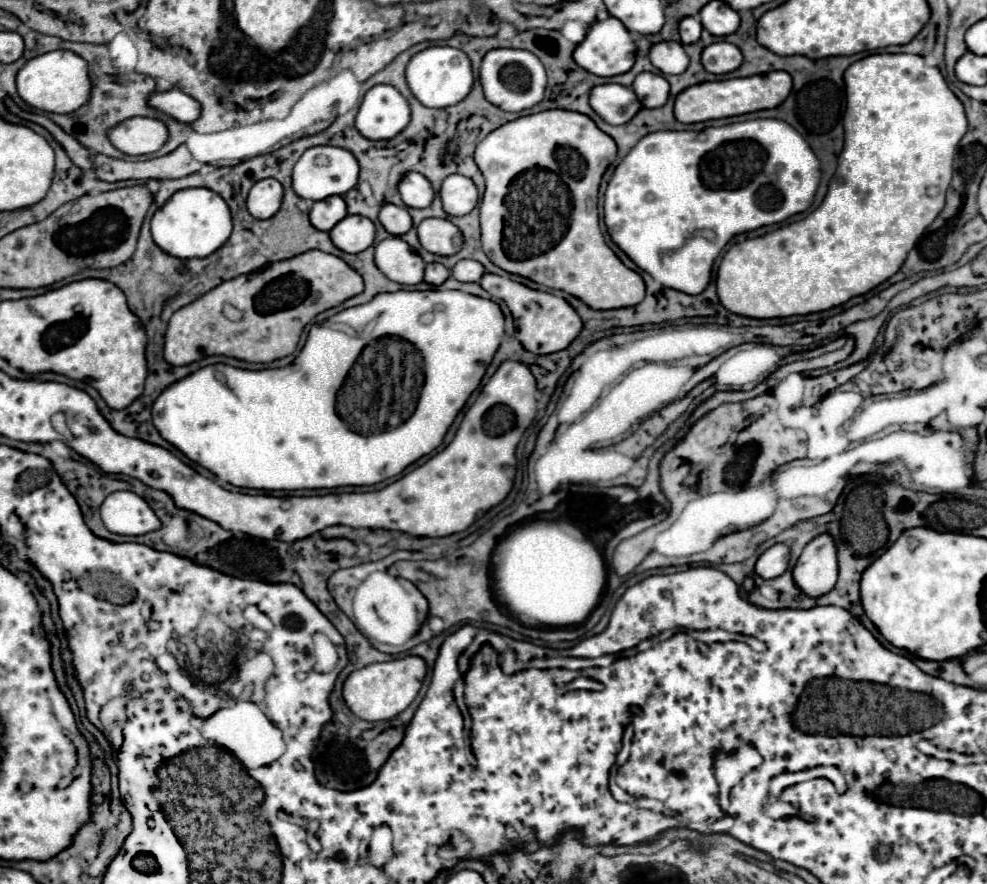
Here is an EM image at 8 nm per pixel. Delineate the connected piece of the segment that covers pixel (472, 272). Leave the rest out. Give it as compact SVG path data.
M460 260L452 268L452 276L460 282L478 282L484 276L484 266L476 260Z

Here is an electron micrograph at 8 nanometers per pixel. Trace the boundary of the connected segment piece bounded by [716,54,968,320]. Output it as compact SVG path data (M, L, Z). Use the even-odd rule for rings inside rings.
M870 54L854 64L850 64L844 72L844 80L846 80L846 116L844 116L844 150L838 156L838 168L830 180L828 186L828 194L824 198L824 202L820 204L820 208L816 208L814 212L810 212L806 218L788 224L784 228L778 228L770 234L734 244L726 256L720 262L718 268L718 278L716 278L716 288L718 288L718 298L722 302L722 306L738 316L748 316L748 318L758 318L758 320L768 320L768 318L788 318L788 316L800 316L800 314L814 314L814 312L822 312L822 310L830 310L834 306L842 306L846 304L850 298L854 296L862 296L870 290L874 290L876 286L880 286L882 282L886 282L890 276L894 276L900 266L904 264L908 252L914 248L916 240L926 232L926 228L936 220L936 216L940 214L940 210L944 208L944 194L946 188L952 180L952 162L954 162L954 154L958 148L958 142L962 140L962 136L968 130L968 122L966 122L966 114L964 114L964 106L962 102L954 96L954 92L948 88L948 84L944 82L942 74L938 68L928 66L924 62L922 56L916 54ZM928 188L936 188L940 192L936 192L936 196L928 196Z

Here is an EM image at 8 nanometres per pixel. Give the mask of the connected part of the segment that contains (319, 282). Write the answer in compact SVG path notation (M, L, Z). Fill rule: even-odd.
M322 250L302 252L294 258L268 264L266 268L258 270L256 274L244 274L244 276L238 276L234 280L228 280L226 284L220 284L220 286L212 288L210 292L206 292L204 296L200 296L198 300L194 300L192 304L176 310L172 314L172 318L168 322L168 330L166 330L164 360L172 366L186 366L186 364L202 360L204 356L222 354L222 356L232 356L232 358L246 360L246 362L268 364L272 360L278 360L278 358L292 354L296 350L304 326L316 314L320 314L322 310L328 310L332 306L342 304L344 300L360 294L362 290L364 290L362 276L354 268L350 268L342 258L326 254ZM224 304L232 304L234 308L238 308L244 314L242 320L230 322L222 314Z

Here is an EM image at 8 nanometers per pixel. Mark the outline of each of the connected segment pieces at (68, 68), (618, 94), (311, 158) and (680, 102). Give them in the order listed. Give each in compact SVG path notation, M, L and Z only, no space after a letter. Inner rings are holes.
M54 50L28 60L18 72L16 84L22 100L44 112L70 114L90 100L90 76L86 76L86 60L70 50Z
M600 84L592 88L590 106L608 124L626 124L642 108L634 90L620 84Z
M314 146L310 150L306 150L302 154L302 158L296 162L294 166L294 174L292 174L292 184L294 184L294 192L300 198L306 200L324 200L328 196L342 196L346 194L350 188L354 188L358 182L358 162L356 158L344 150L344 148L334 148L334 146Z
M768 72L760 76L748 76L748 78L734 78L734 80L716 80L716 82L702 82L694 88L686 88L686 92L680 92L674 102L674 116L678 122L692 124L692 122L706 122L714 118L730 118L740 116L756 110L776 108L786 100L792 88L792 78L788 72Z

